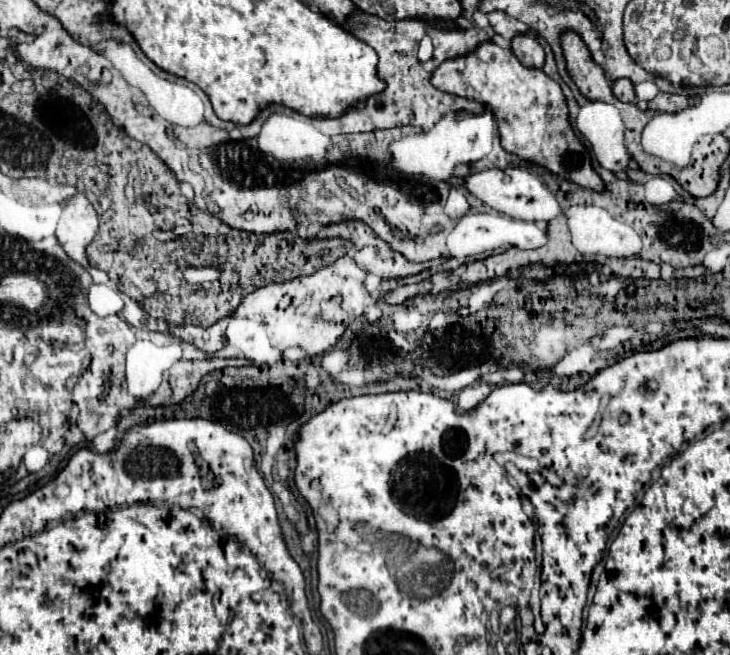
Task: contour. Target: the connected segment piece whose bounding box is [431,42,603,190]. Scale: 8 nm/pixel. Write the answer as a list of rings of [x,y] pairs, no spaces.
[[[483,42],[467,54],[441,62],[441,66],[437,66],[437,70],[431,74],[431,84],[443,92],[467,96],[487,104],[499,120],[501,144],[505,150],[531,160],[579,186],[603,190],[603,182],[591,166],[587,148],[579,142],[569,126],[567,104],[559,84],[553,82],[543,70],[523,66],[511,50],[505,50],[493,42]]]

